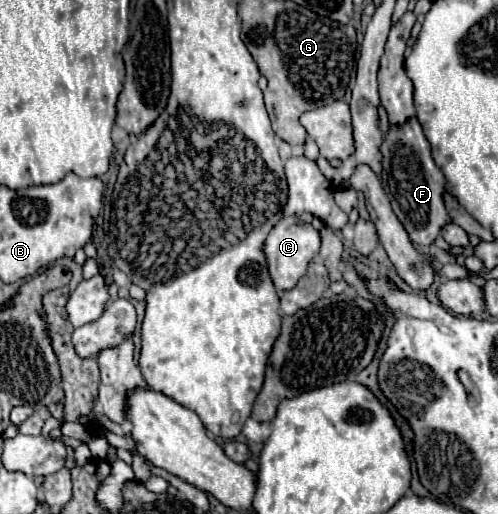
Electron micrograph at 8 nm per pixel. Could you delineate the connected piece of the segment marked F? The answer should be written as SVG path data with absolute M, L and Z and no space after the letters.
M411 119L401 127L391 127L389 135L381 145L381 153L383 153L381 177L383 183L387 181L389 199L397 219L403 223L405 231L409 233L409 239L415 245L431 245L439 237L441 229L453 219L449 217L443 201L445 175L441 173L441 169L437 169L431 157L431 145L423 135L419 121Z

